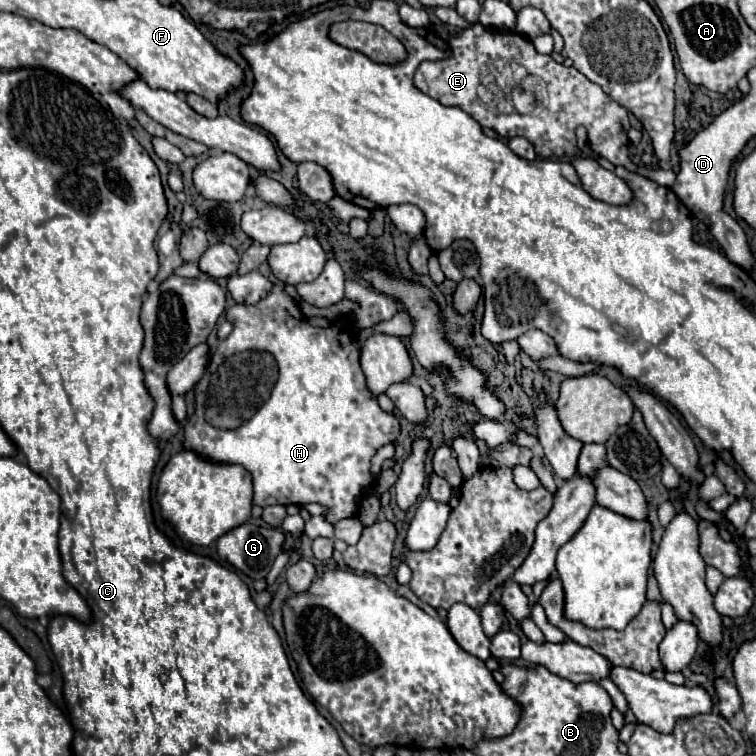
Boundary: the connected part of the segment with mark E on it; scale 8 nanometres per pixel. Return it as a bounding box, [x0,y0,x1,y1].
[414,22,636,170]

